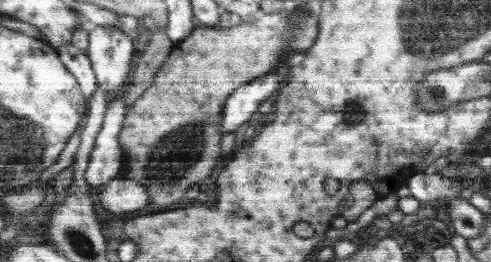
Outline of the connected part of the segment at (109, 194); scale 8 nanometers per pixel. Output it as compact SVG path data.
M120 176L100 190L99 199L100 208L108 216L122 216L149 204L149 196L144 187Z

